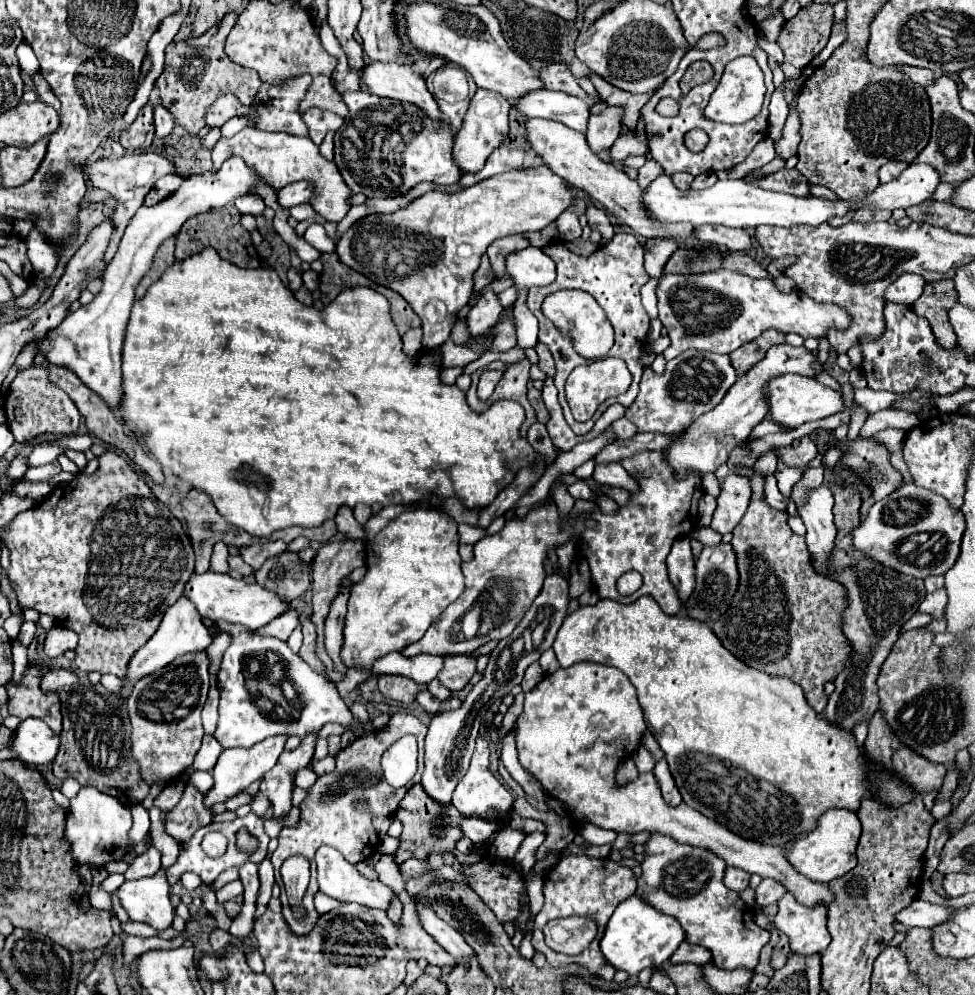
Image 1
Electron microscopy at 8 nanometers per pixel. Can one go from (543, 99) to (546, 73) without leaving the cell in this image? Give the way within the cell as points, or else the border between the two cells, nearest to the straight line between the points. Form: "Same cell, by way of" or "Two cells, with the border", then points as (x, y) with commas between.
Two cells, with the border (546, 89), (577, 96), (591, 107)

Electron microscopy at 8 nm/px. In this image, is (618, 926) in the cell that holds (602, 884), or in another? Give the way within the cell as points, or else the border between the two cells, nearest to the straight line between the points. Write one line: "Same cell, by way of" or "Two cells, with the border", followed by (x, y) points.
Two cells, with the border (615, 971), (607, 965), (606, 961), (603, 961), (602, 953), (599, 953), (599, 943), (618, 904), (635, 895)

